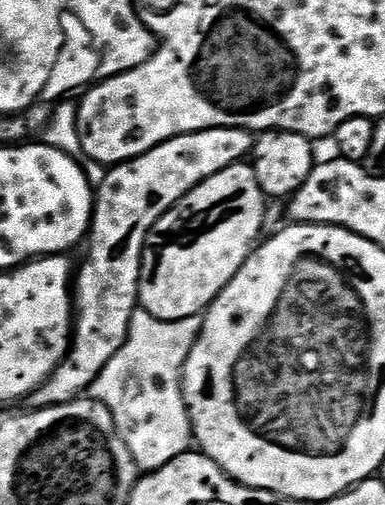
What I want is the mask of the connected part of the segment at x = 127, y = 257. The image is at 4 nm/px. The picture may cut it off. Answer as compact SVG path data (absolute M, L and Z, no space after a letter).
M214 127L204 131L194 131L188 135L178 135L145 153L136 159L114 164L108 170L105 181L97 184L95 191L95 214L91 216L91 230L87 247L87 260L83 268L78 268L77 278L73 283L73 338L71 349L61 361L58 369L47 378L47 381L32 394L25 403L28 408L56 407L65 405L80 398L90 388L91 382L99 376L101 369L109 365L109 361L125 345L129 325L139 301L139 278L143 264L145 241L153 229L153 225L181 197L189 194L201 181L213 177L213 173L221 173L234 163L242 163L255 150L256 136L244 127Z

